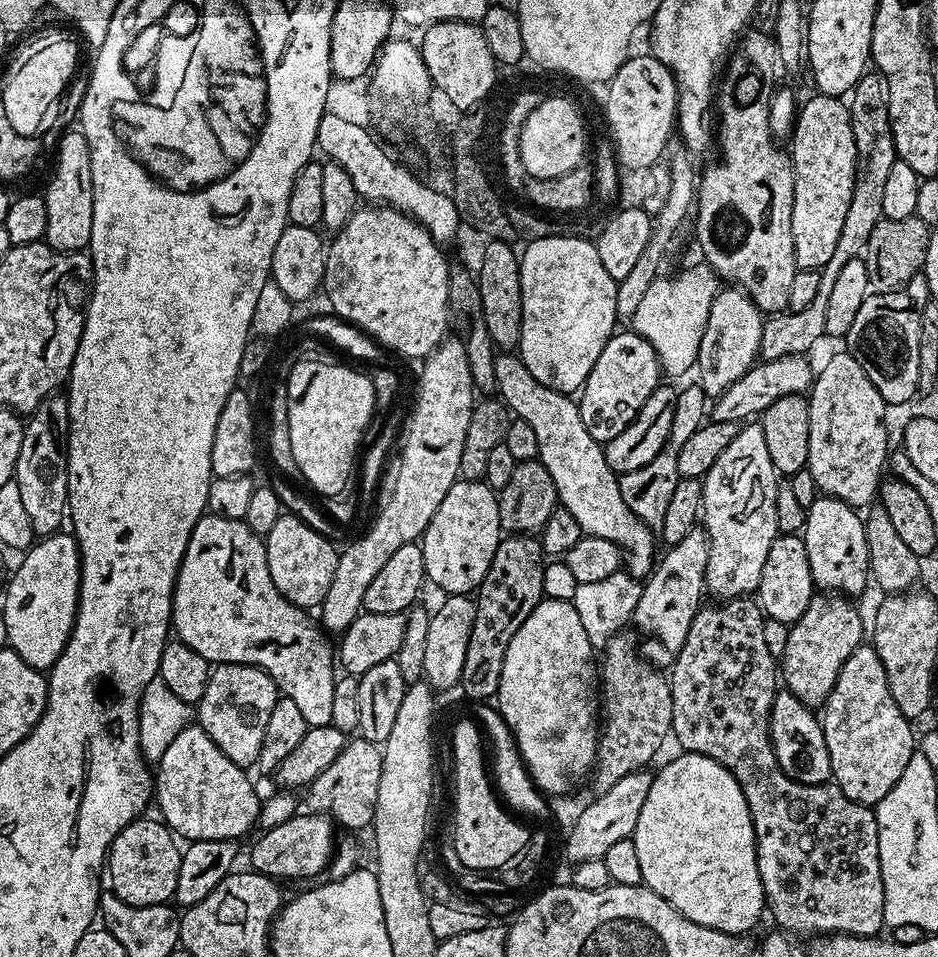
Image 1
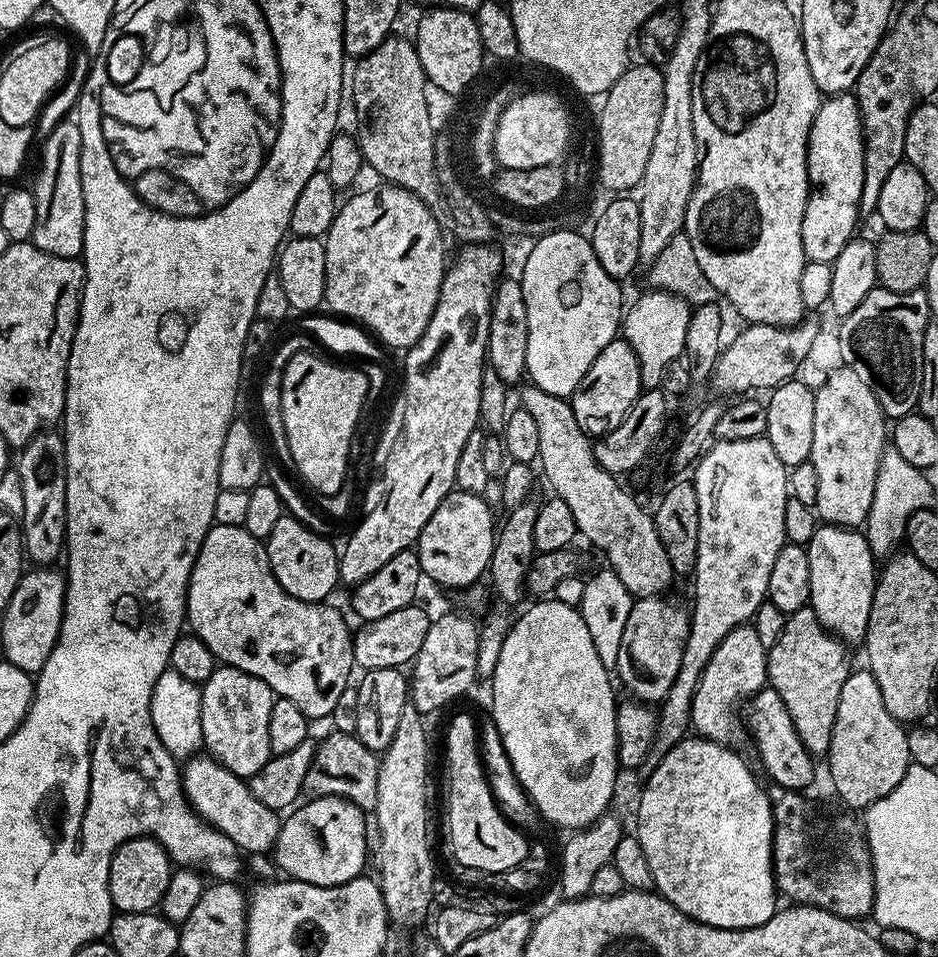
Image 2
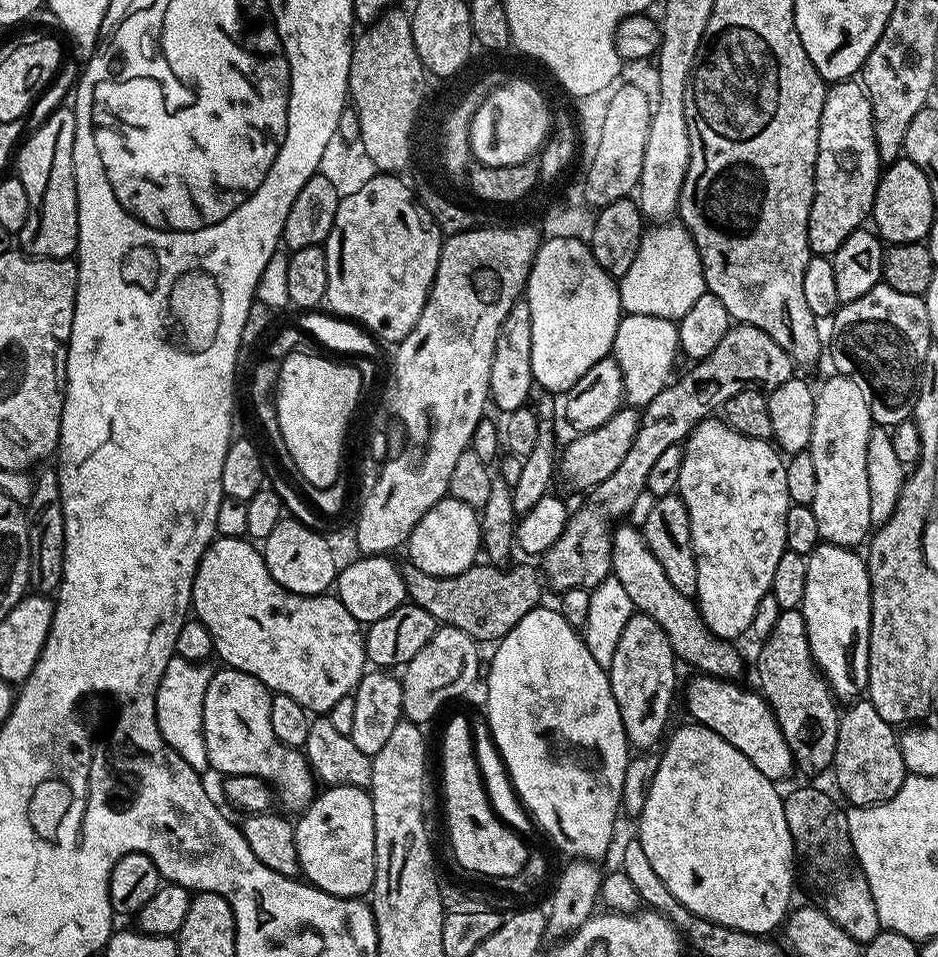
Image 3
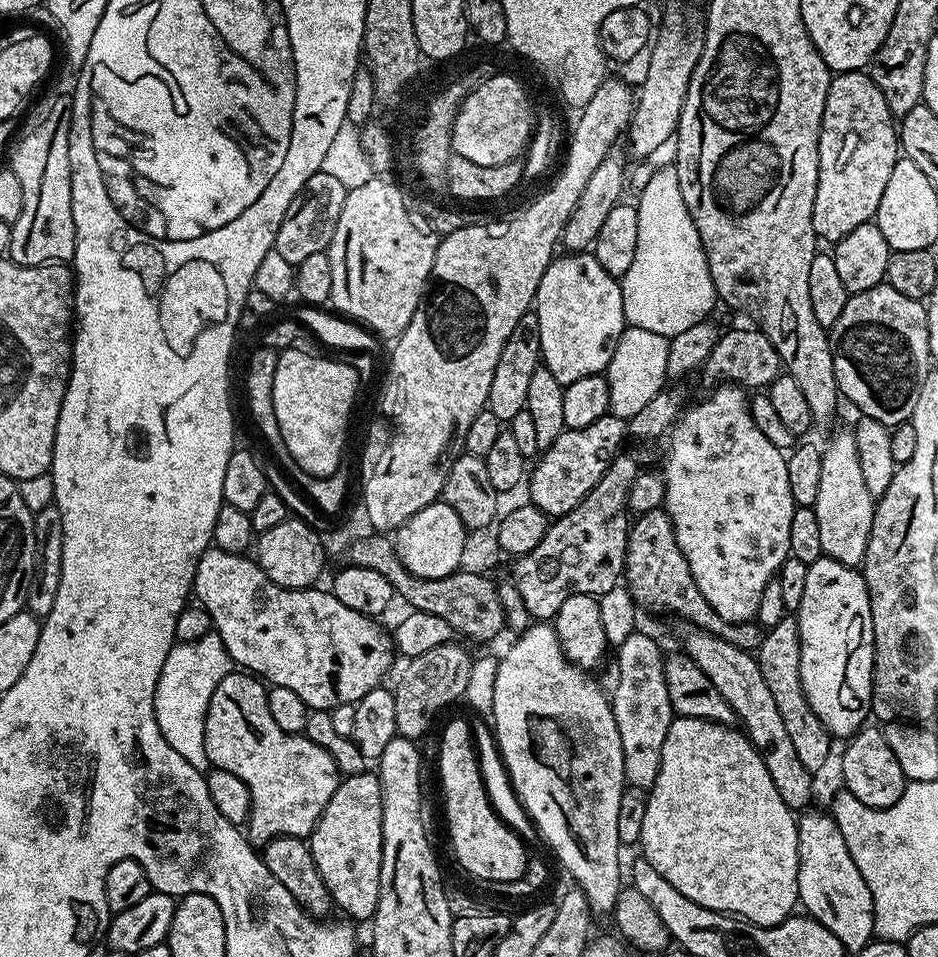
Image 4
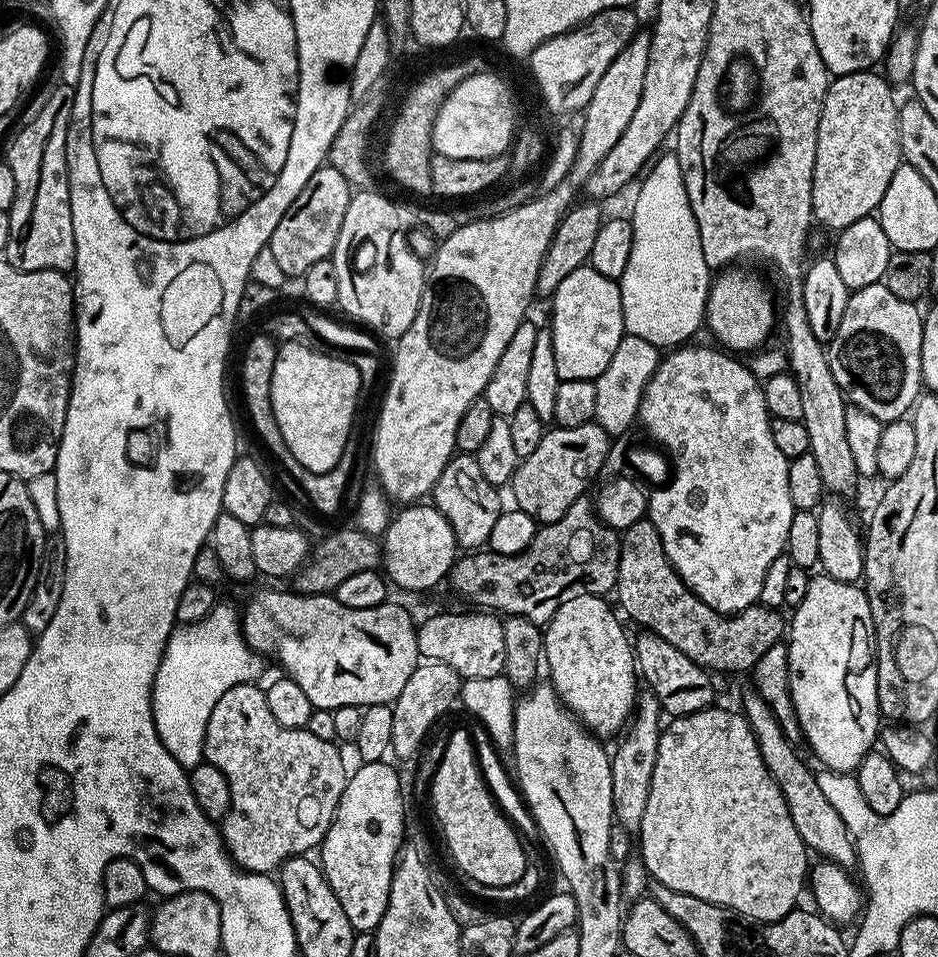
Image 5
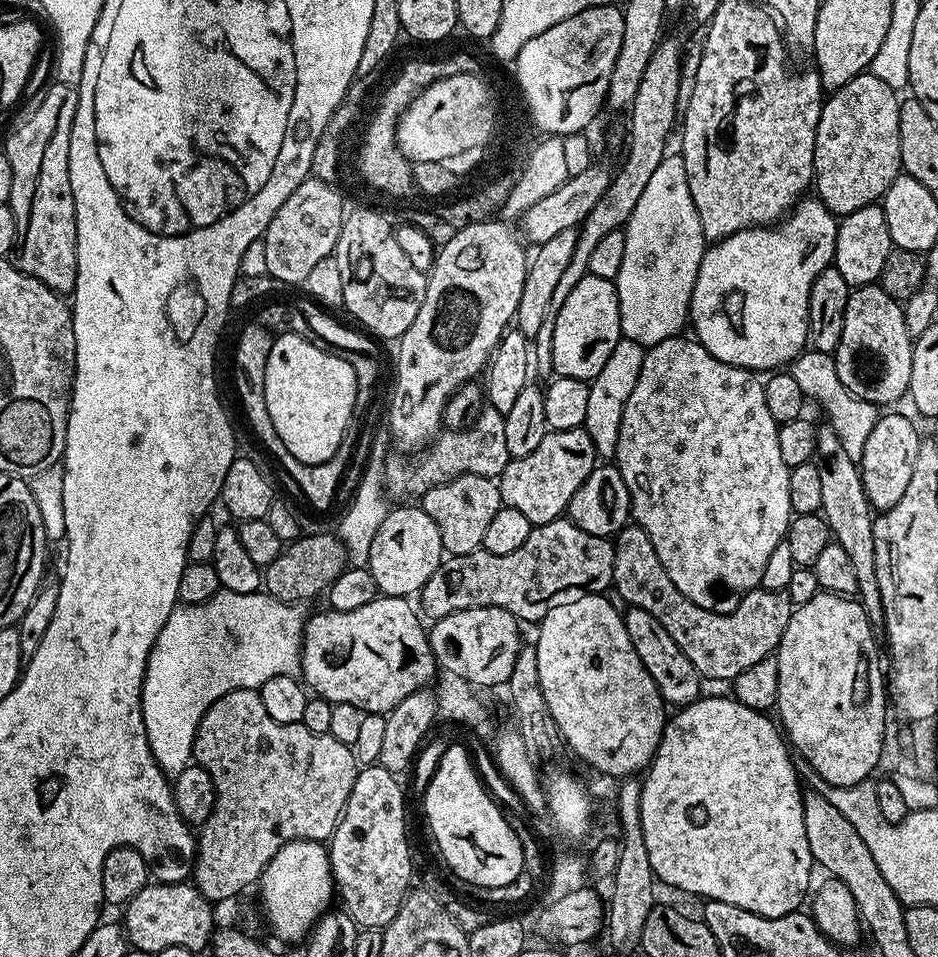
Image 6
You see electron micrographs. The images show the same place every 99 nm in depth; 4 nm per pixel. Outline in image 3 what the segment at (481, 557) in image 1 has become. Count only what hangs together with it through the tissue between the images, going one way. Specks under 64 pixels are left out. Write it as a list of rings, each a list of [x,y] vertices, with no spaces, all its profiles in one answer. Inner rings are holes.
[[[451,494],[439,500],[414,526],[406,545],[407,559],[415,568],[435,576],[462,574],[462,570],[472,567],[481,555],[480,517],[477,509],[466,502],[458,502]]]

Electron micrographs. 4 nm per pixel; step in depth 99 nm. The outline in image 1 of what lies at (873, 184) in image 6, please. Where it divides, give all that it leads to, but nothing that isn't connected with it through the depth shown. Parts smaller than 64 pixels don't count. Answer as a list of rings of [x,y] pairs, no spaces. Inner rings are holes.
[[[812,94],[808,101],[799,105],[796,126],[792,129],[790,143],[796,147],[792,156],[794,170],[794,210],[792,233],[794,234],[794,258],[797,269],[822,270],[838,246],[842,226],[846,222],[846,209],[854,194],[856,181],[856,147],[852,129],[852,113],[849,105],[839,96]]]

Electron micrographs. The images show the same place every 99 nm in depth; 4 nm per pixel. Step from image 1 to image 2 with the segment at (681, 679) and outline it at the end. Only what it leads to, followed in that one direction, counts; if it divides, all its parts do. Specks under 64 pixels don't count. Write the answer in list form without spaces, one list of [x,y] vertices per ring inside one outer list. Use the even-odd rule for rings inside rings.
[[[751,623],[742,624],[730,630],[726,638],[710,654],[706,666],[700,675],[696,693],[692,699],[692,718],[690,728],[695,735],[725,744],[733,750],[743,749],[746,744],[746,724],[736,717],[736,711],[758,691],[765,688],[768,682],[768,649],[764,648],[758,631]],[[784,790],[779,793],[780,797],[772,800],[772,873],[776,875],[776,890],[785,901],[792,904],[809,904],[822,910],[830,910],[839,916],[845,916],[848,920],[857,922],[871,917],[874,906],[874,870],[872,869],[872,855],[868,849],[868,839],[864,836],[863,827],[852,816],[819,816],[816,808],[810,801],[796,790]]]

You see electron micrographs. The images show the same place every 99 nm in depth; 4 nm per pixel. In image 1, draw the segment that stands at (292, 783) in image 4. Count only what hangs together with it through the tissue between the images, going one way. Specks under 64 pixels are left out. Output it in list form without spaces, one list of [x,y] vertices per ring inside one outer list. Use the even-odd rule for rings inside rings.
[[[218,664],[208,673],[206,694],[198,705],[198,727],[239,768],[251,769],[262,750],[266,722],[278,699],[275,682],[252,664]]]

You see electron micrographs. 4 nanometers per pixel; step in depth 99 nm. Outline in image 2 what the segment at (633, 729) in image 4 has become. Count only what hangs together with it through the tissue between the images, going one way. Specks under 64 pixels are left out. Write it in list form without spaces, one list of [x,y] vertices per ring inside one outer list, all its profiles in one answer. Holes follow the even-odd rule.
[[[661,594],[658,596],[641,596],[635,601],[630,610],[630,616],[626,619],[626,626],[624,631],[622,631],[621,646],[618,648],[618,658],[617,664],[614,669],[615,675],[618,677],[620,675],[620,680],[624,683],[625,693],[631,694],[635,699],[649,705],[656,706],[659,705],[666,698],[666,694],[670,690],[670,686],[674,686],[674,678],[678,678],[678,670],[682,666],[682,654],[684,653],[684,647],[688,641],[688,634],[690,631],[690,612],[687,607],[684,608],[680,604],[675,604],[672,600],[667,600],[669,597],[667,595]]]

